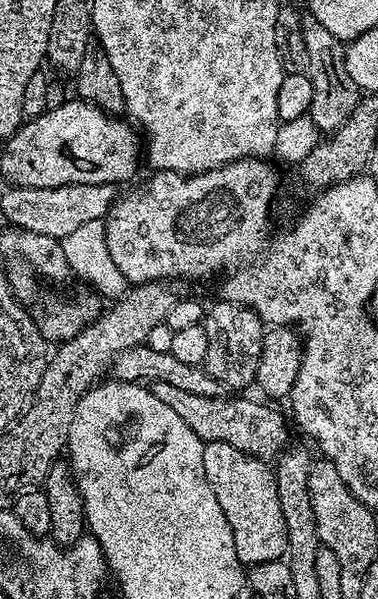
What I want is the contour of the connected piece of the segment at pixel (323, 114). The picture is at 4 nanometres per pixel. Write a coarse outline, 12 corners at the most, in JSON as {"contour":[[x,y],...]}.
{"contour":[[304,18],[308,114],[331,132],[360,102],[345,43]]}

